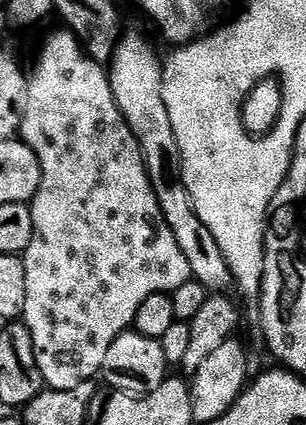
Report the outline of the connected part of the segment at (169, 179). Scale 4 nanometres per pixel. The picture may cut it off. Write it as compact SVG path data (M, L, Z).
M124 35L116 40L107 64L109 88L115 97L115 105L127 121L131 133L139 141L147 177L159 201L161 218L169 226L171 233L175 233L175 241L179 241L179 249L183 249L183 257L187 257L187 265L191 265L193 279L210 293L228 292L234 286L231 269L219 249L219 241L215 241L215 237L211 237L211 231L203 225L203 221L199 221L179 174L181 154L177 152L171 117L167 117L167 105L163 105L161 92L162 56L157 56L156 49L143 36Z

